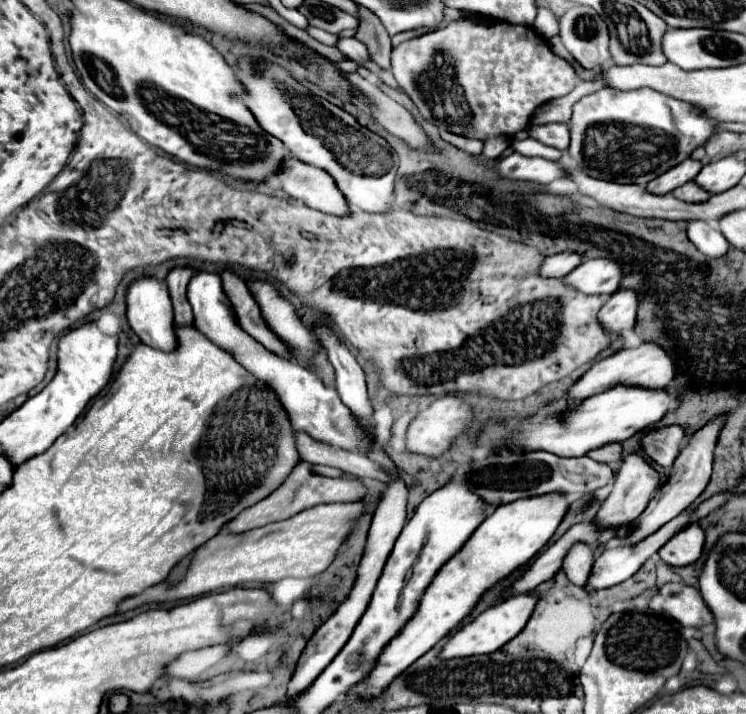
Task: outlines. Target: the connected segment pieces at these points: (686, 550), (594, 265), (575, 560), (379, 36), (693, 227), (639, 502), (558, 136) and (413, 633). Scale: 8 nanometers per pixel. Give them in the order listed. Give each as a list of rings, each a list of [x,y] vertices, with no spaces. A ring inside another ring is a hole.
[[[688,525],[684,531],[680,531],[676,537],[672,537],[660,551],[660,559],[674,567],[686,567],[696,563],[702,557],[706,535],[698,525]]]
[[[586,259],[566,277],[566,283],[582,293],[608,293],[618,291],[622,281],[622,269],[618,269],[616,261],[610,259]]]
[[[576,543],[576,545],[568,551],[562,569],[564,569],[564,573],[568,575],[568,579],[570,579],[574,585],[586,587],[586,581],[588,581],[588,577],[590,577],[590,569],[592,569],[592,565],[594,565],[594,559],[598,559],[598,555],[594,553],[592,547],[582,545],[582,543]]]
[[[360,7],[360,27],[356,33],[356,39],[362,41],[368,47],[370,59],[382,67],[382,69],[390,69],[390,35],[386,33],[384,25],[378,21],[378,17],[374,17],[374,13],[370,13],[368,9]]]
[[[698,219],[690,221],[686,235],[696,245],[696,249],[700,253],[706,253],[708,257],[722,257],[728,251],[726,237],[706,221],[698,221]]]
[[[636,453],[630,455],[630,457],[624,457],[620,471],[616,475],[616,481],[614,481],[614,489],[612,489],[610,497],[602,503],[594,521],[598,521],[602,527],[624,525],[624,523],[634,521],[646,509],[646,505],[652,499],[652,493],[658,489],[658,485],[660,485],[660,475],[644,457],[640,457]]]
[[[548,123],[548,125],[530,125],[528,135],[538,139],[544,145],[556,147],[560,151],[568,149],[570,143],[570,129],[566,123]]]
[[[564,493],[524,497],[522,501],[496,507],[494,513],[484,519],[480,529],[474,531],[474,535],[466,541],[462,551],[438,571],[438,575],[426,589],[416,615],[378,657],[374,671],[366,679],[366,689],[362,689],[360,695],[376,697],[376,693],[382,693],[382,689],[386,689],[398,673],[402,673],[418,657],[428,653],[442,637],[458,629],[458,625],[474,611],[484,593],[488,593],[496,583],[508,579],[514,571],[528,565],[536,557],[536,553],[550,541],[556,527],[562,523],[566,511],[568,501]]]

